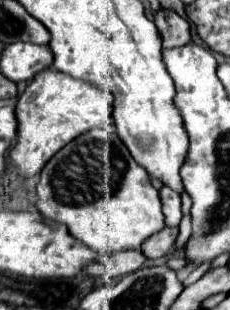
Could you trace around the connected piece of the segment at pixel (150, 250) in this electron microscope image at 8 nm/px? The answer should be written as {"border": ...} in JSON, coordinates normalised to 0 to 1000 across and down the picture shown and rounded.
{"border":[[[713,735],[704,748],[678,748],[670,761],[652,761],[652,774],[635,774],[635,787],[617,787],[609,806],[635,832],[661,832],[661,839],[704,832],[748,806],[765,761],[774,761],[774,735],[765,742],[757,735]]]}

